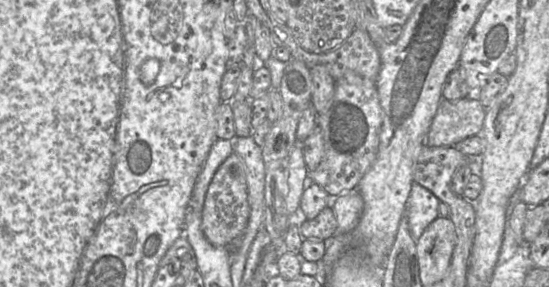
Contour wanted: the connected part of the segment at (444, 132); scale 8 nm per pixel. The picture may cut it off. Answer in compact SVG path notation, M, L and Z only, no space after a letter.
M442 99L426 137L431 147L455 146L466 138L480 135L486 108L479 100Z

